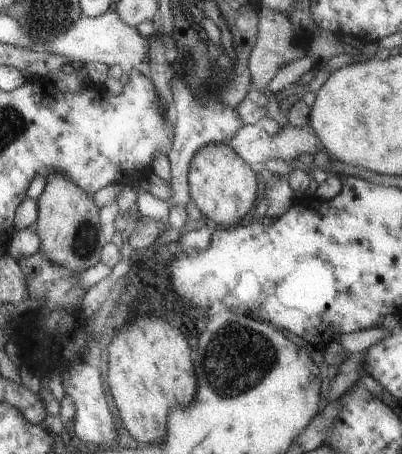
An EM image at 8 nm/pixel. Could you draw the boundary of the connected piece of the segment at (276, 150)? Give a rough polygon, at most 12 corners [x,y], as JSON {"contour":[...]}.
{"contour":[[242,125],[227,142],[247,165],[323,151],[311,126],[269,136]]}

